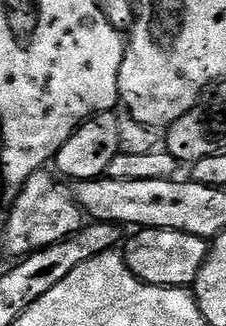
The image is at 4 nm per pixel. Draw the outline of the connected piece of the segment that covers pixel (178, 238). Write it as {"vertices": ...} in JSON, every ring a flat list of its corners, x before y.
{"vertices":[[144,228,133,234,134,237,131,235,125,241,121,254,128,270,132,270,136,278,161,288,186,288,193,285,194,279,200,274,200,266,204,266,206,261,207,241,192,234,163,228]]}

